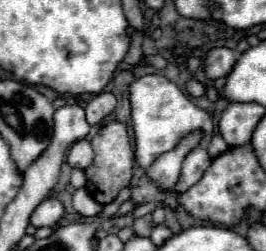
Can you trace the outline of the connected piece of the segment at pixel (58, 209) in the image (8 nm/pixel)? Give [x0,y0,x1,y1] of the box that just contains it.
[31,199,65,227]

